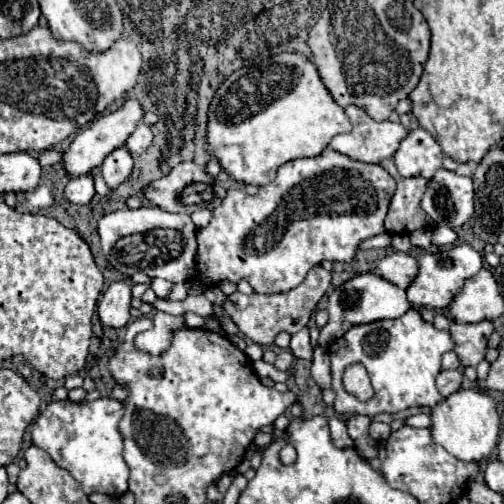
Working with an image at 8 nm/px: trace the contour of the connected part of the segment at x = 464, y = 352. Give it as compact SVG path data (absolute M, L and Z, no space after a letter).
M452 322L450 334L456 342L454 352L460 358L460 364L472 364L472 360L484 360L486 340L492 334L492 322L478 322L478 324L460 324Z

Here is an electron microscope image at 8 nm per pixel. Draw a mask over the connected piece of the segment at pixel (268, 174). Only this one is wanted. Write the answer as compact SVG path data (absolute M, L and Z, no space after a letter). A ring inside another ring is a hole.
M286 52L272 56L268 62L242 66L224 80L224 84L216 90L214 100L210 102L206 138L210 144L210 154L220 160L222 168L234 180L264 186L276 178L276 170L282 164L298 158L320 156L336 134L346 134L350 130L350 118L324 86L316 64L304 54Z

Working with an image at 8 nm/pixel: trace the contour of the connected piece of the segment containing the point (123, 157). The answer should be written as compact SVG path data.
M124 146L116 148L114 152L110 152L104 158L100 170L102 170L102 176L104 176L106 184L108 184L108 188L116 188L132 172L132 156L130 156L130 152Z

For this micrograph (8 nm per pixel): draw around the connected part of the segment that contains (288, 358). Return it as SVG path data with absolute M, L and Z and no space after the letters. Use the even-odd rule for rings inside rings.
M282 350L282 352L278 354L276 362L274 362L274 366L276 366L278 370L282 370L282 372L286 372L288 368L292 368L292 364L294 364L294 356L292 356L290 350Z

